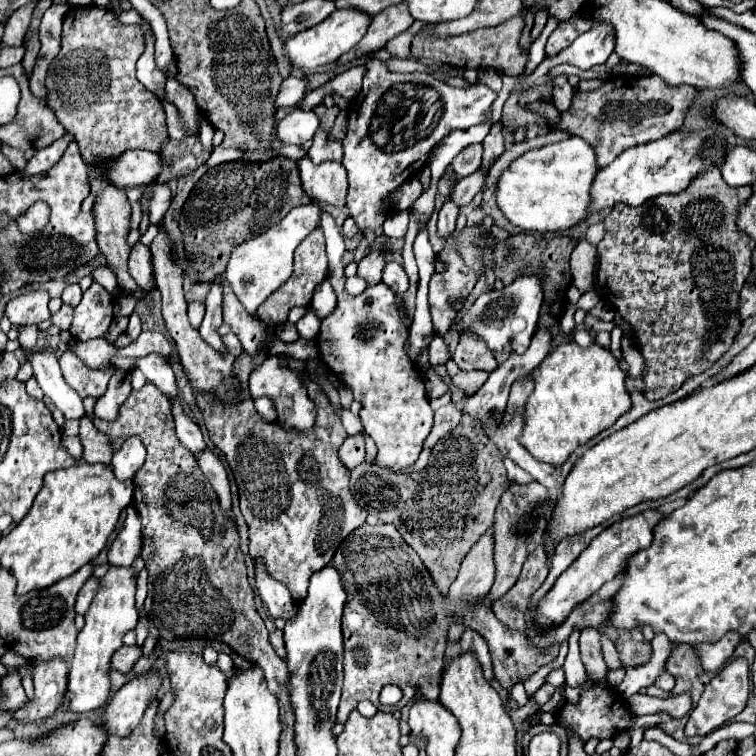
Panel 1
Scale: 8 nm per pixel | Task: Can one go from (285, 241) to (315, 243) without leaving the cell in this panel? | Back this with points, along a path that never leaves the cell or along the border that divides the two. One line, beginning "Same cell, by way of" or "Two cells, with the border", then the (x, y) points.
Two cells, with the border (256, 315), (257, 310), (260, 310), (265, 300), (271, 294), (276, 293), (293, 275), (294, 253), (297, 246), (314, 229), (320, 227)

